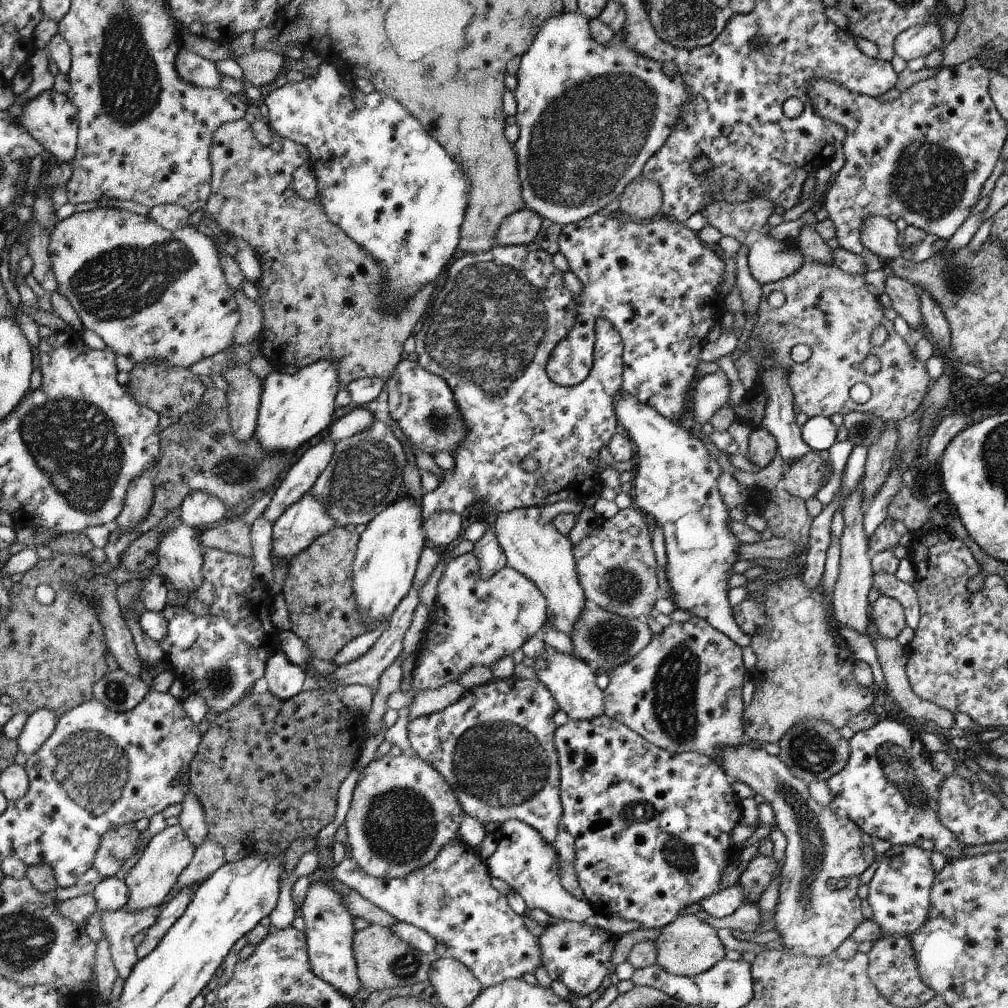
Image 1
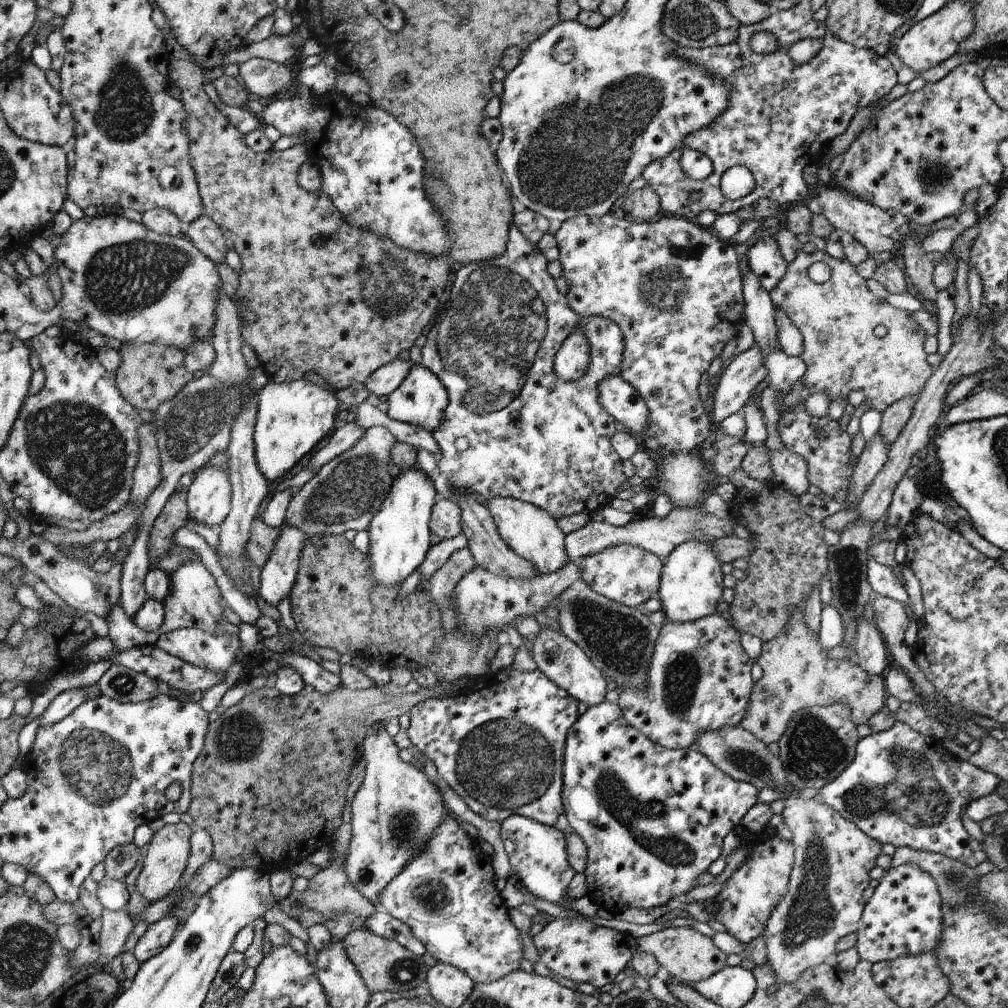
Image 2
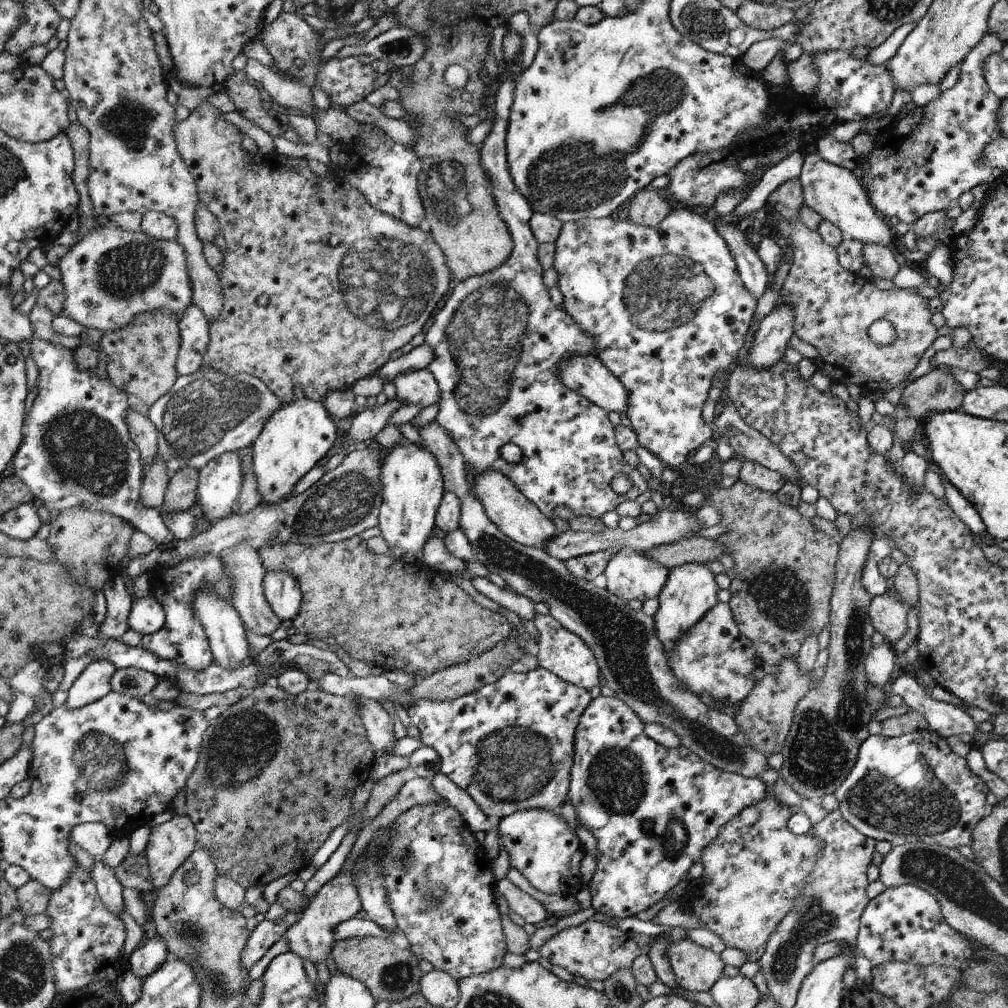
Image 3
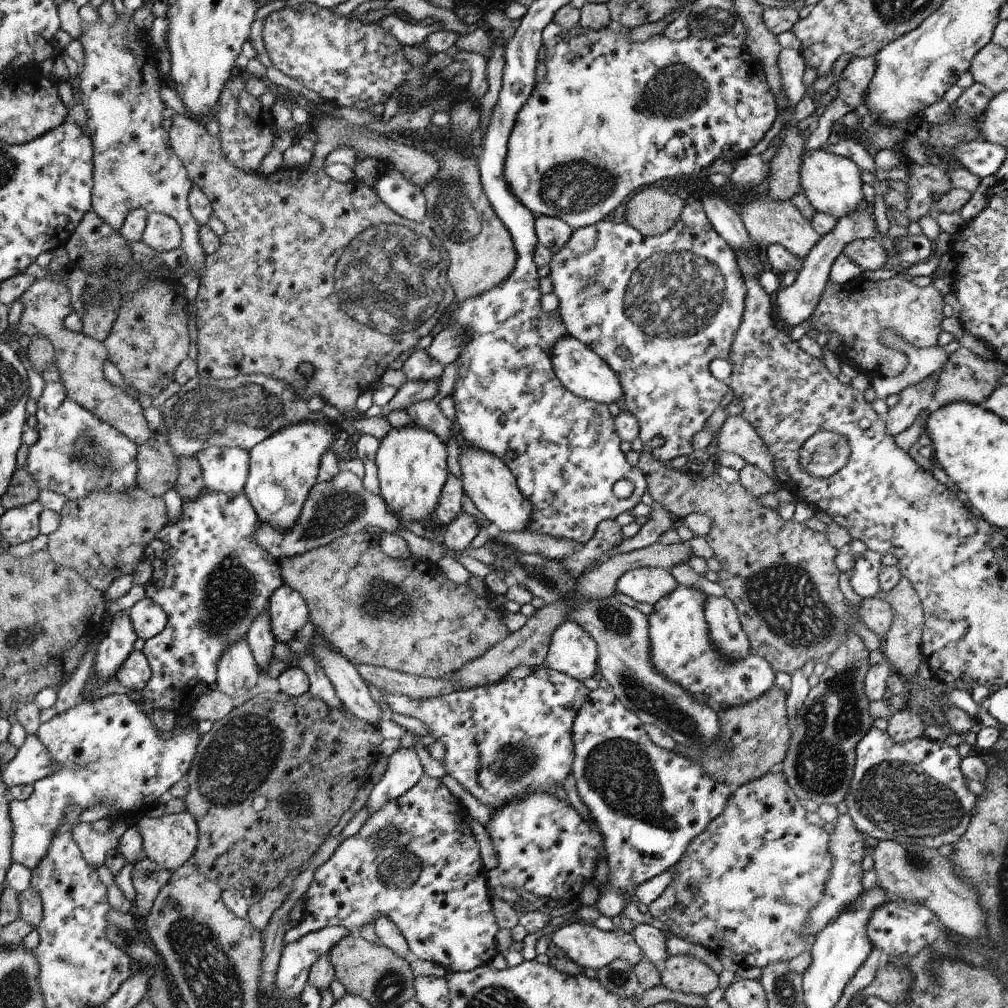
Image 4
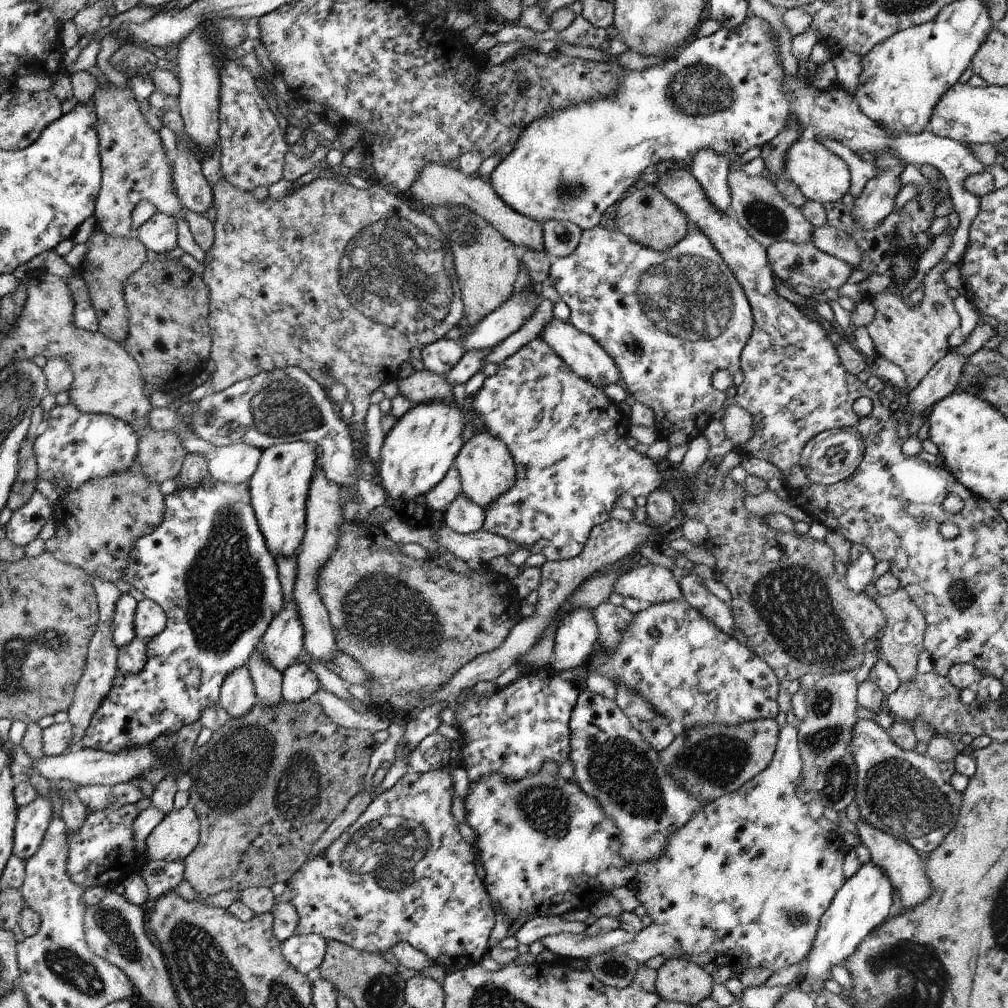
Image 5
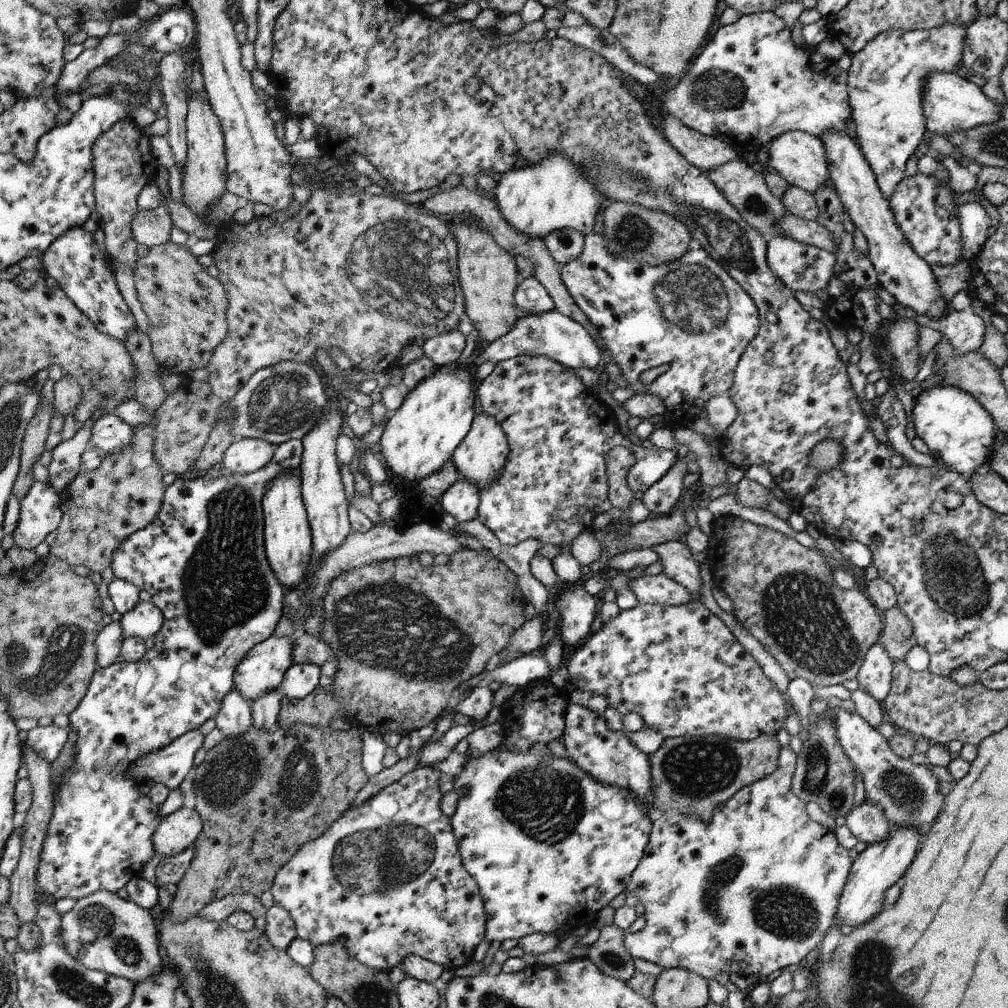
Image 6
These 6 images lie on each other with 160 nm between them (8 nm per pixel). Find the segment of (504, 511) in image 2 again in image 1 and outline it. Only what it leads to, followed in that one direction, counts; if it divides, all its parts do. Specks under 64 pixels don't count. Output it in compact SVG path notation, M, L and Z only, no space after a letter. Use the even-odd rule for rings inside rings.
M560 501L543 507L512 509L492 518L499 542L507 555L507 566L514 567L537 584L546 598L548 614L552 614L548 616L549 622L556 630L569 636L588 602L579 582L574 546L570 538L558 532L553 520L560 513L578 514L583 507L582 503Z

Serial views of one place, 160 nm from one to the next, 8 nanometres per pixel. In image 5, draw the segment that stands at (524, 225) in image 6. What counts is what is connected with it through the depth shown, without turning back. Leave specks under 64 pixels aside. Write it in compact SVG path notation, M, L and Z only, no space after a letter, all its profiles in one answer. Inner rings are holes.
M755 15L747 16L746 20L742 21L741 25L734 27L733 29L720 28L717 32L707 37L701 37L692 39L688 46L684 46L683 49L677 51L672 58L662 60L657 66L648 68L643 72L625 70L625 77L619 85L619 90L615 97L608 97L598 99L597 101L588 101L582 105L575 107L569 107L566 110L559 111L558 113L552 113L549 117L544 117L535 121L532 125L528 125L523 130L521 140L517 143L515 150L504 160L500 161L499 165L492 171L488 177L489 183L492 188L497 192L497 195L510 207L512 210L519 212L531 218L532 220L538 221L544 224L546 221L570 221L578 225L582 230L591 229L600 222L602 214L612 206L616 204L618 200L625 196L624 192L634 186L642 172L646 171L646 168L656 168L656 165L670 164L672 167L688 167L695 157L695 152L703 149L704 147L714 149L719 155L728 153L741 155L746 153L754 147L761 147L763 144L770 142L778 133L784 130L785 126L788 126L789 121L793 119L799 125L801 124L802 132L809 128L812 130L814 137L822 136L822 138L832 138L841 142L844 146L848 146L854 152L858 150L864 150L863 152L870 152L871 154L878 153L880 151L892 151L897 157L900 157L906 164L914 164L916 167L921 165L930 165L937 168L946 179L948 185L949 196L954 204L954 210L958 213L960 223L953 236L953 241L944 257L952 264L958 265L961 258L963 257L969 241L969 228L974 218L976 218L980 210L980 197L970 194L964 187L964 181L973 174L981 173L986 170L985 166L977 159L972 151L969 149L969 145L960 144L955 140L936 136L930 131L926 130L917 135L891 135L884 130L882 126L878 126L871 118L868 118L859 107L859 104L844 87L841 87L837 83L831 89L821 91L817 89L815 85L814 76L808 78L803 76L790 76L786 75L786 72L782 68L780 62L780 46L778 41L773 37L773 29L768 21Z

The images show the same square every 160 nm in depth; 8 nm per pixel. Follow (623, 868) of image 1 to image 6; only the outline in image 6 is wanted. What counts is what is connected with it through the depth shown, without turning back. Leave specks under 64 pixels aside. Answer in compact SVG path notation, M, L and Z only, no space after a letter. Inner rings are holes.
M568 704L566 728L560 741L564 744L567 757L581 769L605 785L616 785L628 789L636 795L649 811L651 804L651 761L622 730L615 731L607 725L604 715L582 707Z

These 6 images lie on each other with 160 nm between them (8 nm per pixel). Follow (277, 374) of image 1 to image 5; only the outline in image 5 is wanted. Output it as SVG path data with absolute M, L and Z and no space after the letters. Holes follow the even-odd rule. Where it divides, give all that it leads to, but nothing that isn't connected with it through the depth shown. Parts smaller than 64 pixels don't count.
M296 441L274 445L262 451L258 468L248 480L255 514L268 550L275 557L294 557L301 550L307 532L307 498L319 459L320 451L313 443Z

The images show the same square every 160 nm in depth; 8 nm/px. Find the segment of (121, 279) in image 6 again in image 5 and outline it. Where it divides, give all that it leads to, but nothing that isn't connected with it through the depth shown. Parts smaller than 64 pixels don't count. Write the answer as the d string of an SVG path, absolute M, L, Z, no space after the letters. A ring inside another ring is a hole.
M130 81L128 85L127 89L121 90L107 82L104 89L96 90L99 94L93 100L103 167L102 190L93 216L97 228L113 237L133 235L132 211L140 201L150 201L158 211L167 215L184 214L173 181L173 153L164 150L164 138L148 126L148 118L144 118L144 110L140 110L140 102L132 93Z

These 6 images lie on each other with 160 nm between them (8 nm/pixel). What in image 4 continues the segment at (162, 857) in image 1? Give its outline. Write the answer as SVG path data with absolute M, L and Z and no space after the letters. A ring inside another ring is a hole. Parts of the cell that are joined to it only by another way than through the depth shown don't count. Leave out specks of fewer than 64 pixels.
M187 810L158 818L143 816L138 828L147 858L162 868L175 870L194 854L198 826Z

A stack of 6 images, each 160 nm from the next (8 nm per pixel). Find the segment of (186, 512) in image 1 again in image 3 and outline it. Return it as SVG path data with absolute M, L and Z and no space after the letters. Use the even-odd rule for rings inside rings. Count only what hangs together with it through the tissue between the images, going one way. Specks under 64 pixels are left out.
M238 451L213 458L199 470L197 503L202 504L203 516L218 522L230 516L239 498L243 483L243 466Z

